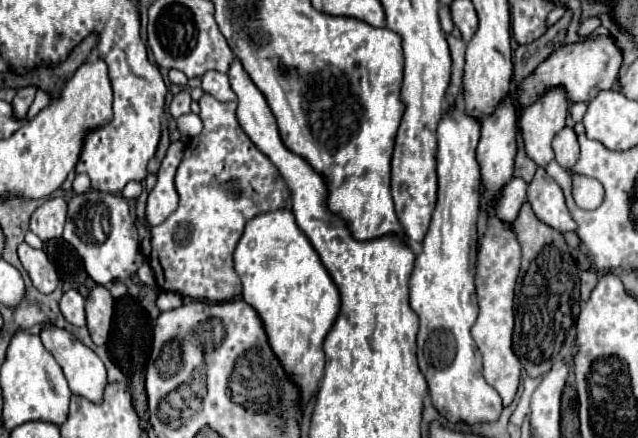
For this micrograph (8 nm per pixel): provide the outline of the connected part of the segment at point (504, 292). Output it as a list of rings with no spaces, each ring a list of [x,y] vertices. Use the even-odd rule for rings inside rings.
[[[497,217],[487,223],[487,231],[481,243],[477,273],[475,273],[475,287],[477,287],[477,301],[479,301],[479,317],[471,329],[471,335],[483,355],[483,375],[485,381],[491,383],[493,389],[501,395],[503,407],[509,407],[515,399],[521,381],[521,361],[513,351],[513,297],[515,297],[515,283],[519,275],[519,261],[521,261],[521,247],[517,243],[517,235],[509,223],[499,221]]]

